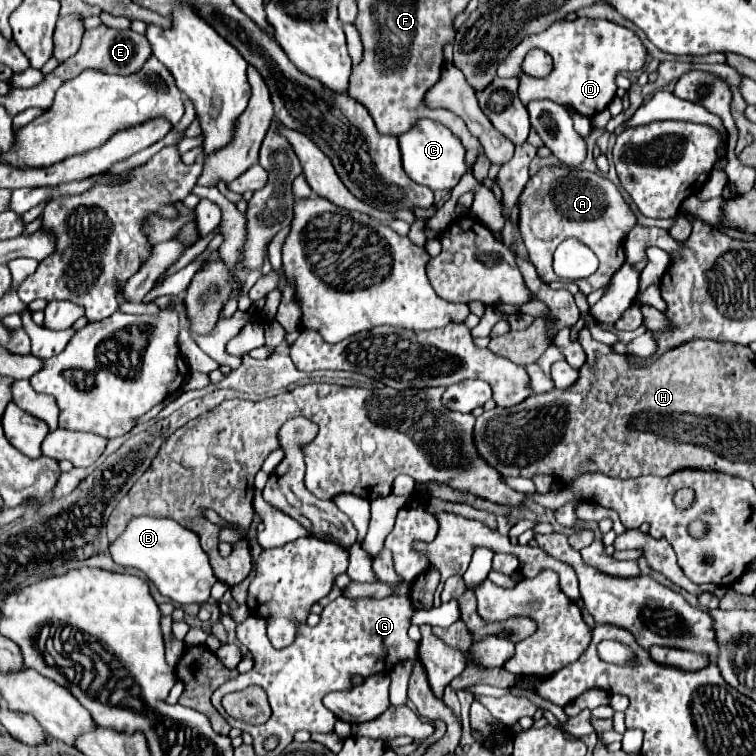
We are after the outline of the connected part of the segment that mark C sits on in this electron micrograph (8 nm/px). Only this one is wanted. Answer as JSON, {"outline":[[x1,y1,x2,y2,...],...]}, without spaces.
{"outline":[[418,119,412,129,398,135,398,143,400,143,400,151,402,151,404,171,418,185,426,185,432,191,452,189,460,181,460,177,466,173,464,147,460,145,460,139,438,121]]}

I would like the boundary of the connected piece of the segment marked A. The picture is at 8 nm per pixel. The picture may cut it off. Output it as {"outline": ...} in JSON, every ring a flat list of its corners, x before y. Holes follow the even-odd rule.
{"outline":[[542,167,534,177,530,177,518,201,520,201,520,235,528,249,532,265,536,267,536,273,544,283,560,281,552,269,552,255,554,249,568,237,576,237,580,243,590,247,600,259,600,269,592,277,574,281,578,289,584,295,590,295,592,291,610,283,612,275,624,263,624,239,630,233,630,229,636,225,636,215,632,213,632,209,620,195,618,187,610,179,602,177,600,173,582,171,582,169],[542,211,554,213,560,219,560,229,550,239,540,239,532,231,532,221]]}

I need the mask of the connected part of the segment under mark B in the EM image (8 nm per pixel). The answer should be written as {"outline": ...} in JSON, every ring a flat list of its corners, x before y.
{"outline":[[134,517,124,533,108,545,108,551,118,565,142,571,156,585,156,589,176,605,206,603,212,585,218,581,208,563,208,555,200,547,198,535,178,525,174,519]]}

